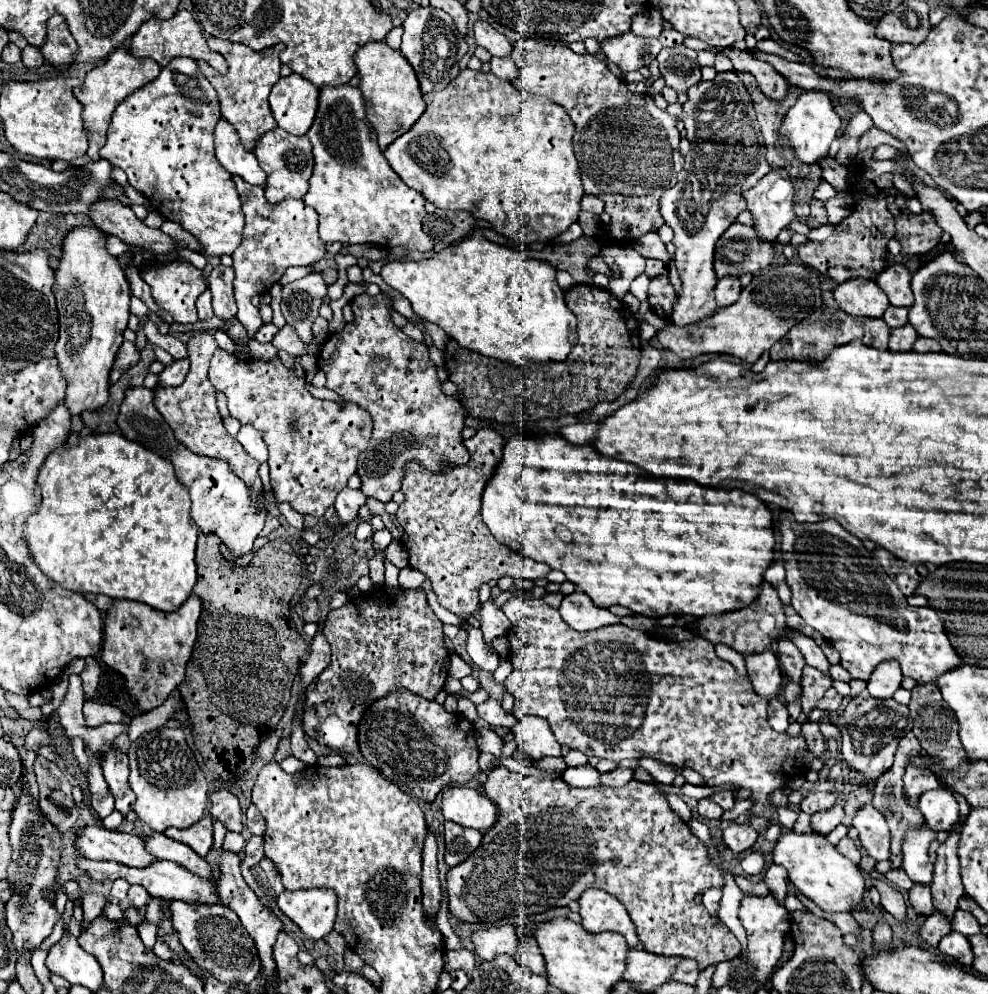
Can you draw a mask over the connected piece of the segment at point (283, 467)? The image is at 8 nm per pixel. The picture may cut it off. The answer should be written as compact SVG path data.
M217 350L211 358L209 370L211 384L227 396L229 412L241 424L251 424L263 434L263 442L269 448L269 470L271 470L271 490L277 502L287 502L299 514L309 514L321 518L323 512L335 502L335 496L347 486L347 480L357 470L357 458L367 448L371 436L371 416L367 410L351 402L331 402L319 400L305 390L305 378L299 378L291 368L287 368L279 358L273 360L245 360L239 362L225 350Z

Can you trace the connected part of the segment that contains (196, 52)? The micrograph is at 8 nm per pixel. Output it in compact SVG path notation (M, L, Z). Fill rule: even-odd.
M181 10L177 12L173 18L169 20L157 20L157 18L151 18L147 22L141 24L141 28L137 30L137 34L133 36L133 42L131 42L131 54L135 58L153 58L159 66L167 66L171 62L171 58L177 58L177 56L187 56L187 58L193 58L193 60L205 60L209 66L213 66L217 72L225 74L227 72L227 62L223 60L223 56L219 52L213 52L209 50L201 30L199 30L199 24L193 20L193 16L187 12L187 10Z

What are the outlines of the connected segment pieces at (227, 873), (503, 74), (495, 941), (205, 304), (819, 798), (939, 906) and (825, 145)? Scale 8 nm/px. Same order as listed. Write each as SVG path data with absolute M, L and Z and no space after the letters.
M223 850L221 858L219 858L219 878L217 878L217 892L223 900L223 906L231 908L239 920L243 922L243 926L247 928L247 932L253 936L255 940L255 946L259 950L259 958L261 958L261 964L263 964L263 970L271 972L275 970L275 960L273 960L273 944L275 944L275 938L277 934L281 932L283 924L277 916L273 916L267 908L261 906L259 898L249 890L249 886L245 884L243 876L241 876L241 870L239 870L239 864L241 864L241 858L239 854L231 852L231 850Z
M507 56L507 58L491 58L491 72L497 76L497 78L501 78L501 80L515 80L515 76L517 76L517 68L515 68L515 62L513 62L513 58L511 56Z
M499 926L499 928L477 930L475 934L471 934L471 942L475 944L475 954L481 960L491 960L499 954L515 956L515 952L519 948L515 926Z
M205 290L205 292L197 298L197 312L199 312L199 320L209 320L209 318L213 318L211 292L209 292L209 290Z
M811 792L807 798L803 798L803 802L799 806L803 812L815 814L815 812L831 808L835 802L837 802L837 796L831 792Z
M961 828L951 832L949 838L937 850L937 862L931 882L933 906L939 914L943 914L949 922L955 910L959 908L957 902L963 896L963 884L959 876L959 860L957 860L957 842L959 842Z
M801 92L799 100L789 108L781 128L779 128L779 144L793 150L795 158L803 164L817 164L823 158L835 140L841 128L841 120L833 110L833 104L825 92Z

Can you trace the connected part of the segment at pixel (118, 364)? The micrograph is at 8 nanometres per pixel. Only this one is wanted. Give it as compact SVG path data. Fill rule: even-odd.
M123 342L117 356L115 356L115 364L111 368L111 384L115 384L119 380L119 376L123 372L127 372L131 366L135 366L139 362L139 352L135 348L133 342Z

